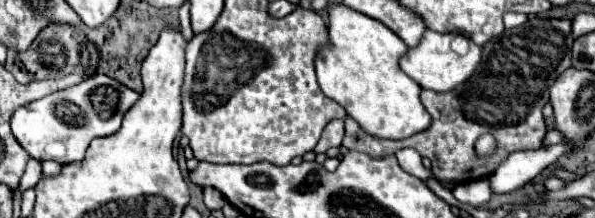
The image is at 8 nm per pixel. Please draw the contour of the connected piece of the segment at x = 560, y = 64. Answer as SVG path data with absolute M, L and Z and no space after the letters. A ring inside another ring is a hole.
M533 17L521 27L505 29L499 37L493 37L483 47L481 69L477 75L473 75L473 79L469 79L469 83L463 83L461 87L457 87L457 91L451 93L435 93L423 89L423 105L433 117L429 131L421 131L421 135L413 135L401 141L377 139L365 135L355 119L345 117L343 147L363 151L375 159L383 155L395 155L403 147L413 147L421 157L427 157L431 161L433 175L447 185L491 177L513 151L539 149L543 145L547 127L541 109L549 101L549 87L555 83L561 71L571 67L571 25L573 21L567 17ZM485 133L497 139L499 151L493 157L481 159L475 155L475 141Z

